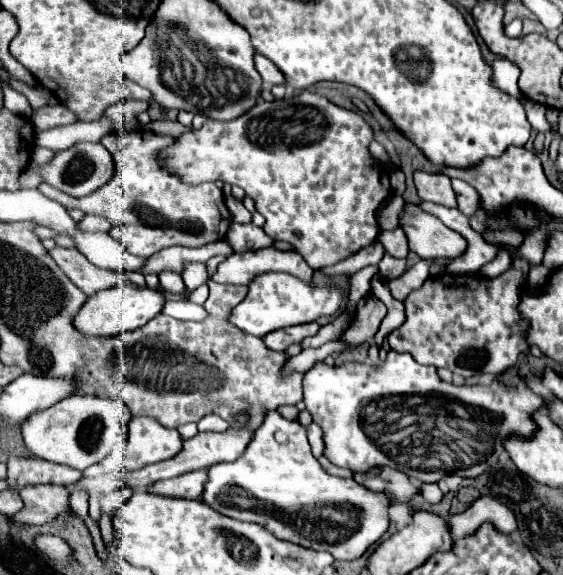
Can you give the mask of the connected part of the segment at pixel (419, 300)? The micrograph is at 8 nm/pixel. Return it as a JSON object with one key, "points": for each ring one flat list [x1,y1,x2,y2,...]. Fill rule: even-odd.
{"points":[[512,266,496,278,480,274,428,276,426,282,404,300,406,320,388,334,388,344,396,352,412,354,418,364,448,368,462,378,476,374,500,376,530,348,524,336,528,322,518,310,526,286,526,274]]}

